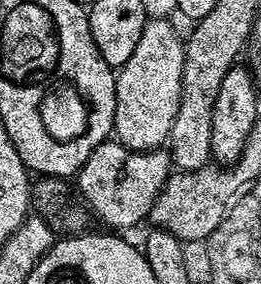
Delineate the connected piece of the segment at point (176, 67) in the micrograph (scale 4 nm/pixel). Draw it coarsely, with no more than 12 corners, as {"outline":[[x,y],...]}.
{"outline":[[146,19],[116,73],[113,134],[137,152],[167,141],[185,45]]}

